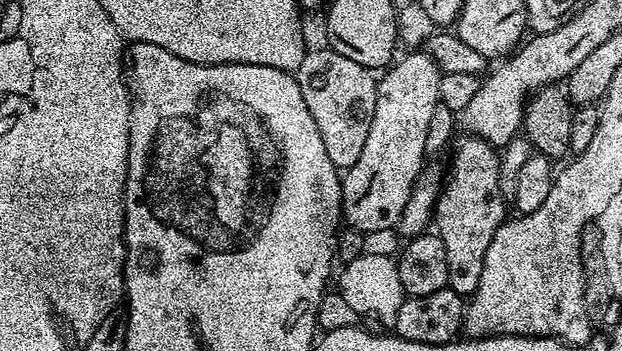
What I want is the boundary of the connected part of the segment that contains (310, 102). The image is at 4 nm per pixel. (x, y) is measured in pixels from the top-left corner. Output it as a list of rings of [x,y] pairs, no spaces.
[[[312,47],[294,76],[314,123],[318,123],[318,135],[322,135],[330,163],[334,163],[337,171],[354,167],[358,155],[362,155],[362,146],[366,143],[366,135],[370,135],[370,123],[374,119],[377,78],[373,70],[346,59],[346,55],[338,55],[333,49]]]

